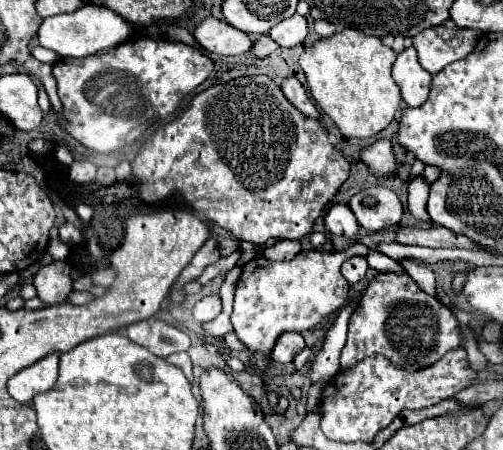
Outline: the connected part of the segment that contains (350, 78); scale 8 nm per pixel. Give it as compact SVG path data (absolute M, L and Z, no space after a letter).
M343 29L327 39L319 39L313 45L309 45L299 59L299 65L307 77L307 85L309 85L313 99L337 123L339 131L345 137L369 139L369 137L377 135L381 129L385 129L395 119L393 115L401 105L399 87L391 77L391 65L393 65L395 57L397 57L397 53L391 47L383 45L383 41L379 37L365 35L359 29Z

